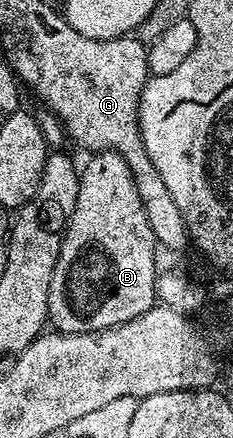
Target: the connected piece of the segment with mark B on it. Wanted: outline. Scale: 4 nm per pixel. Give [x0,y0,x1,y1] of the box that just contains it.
[48,152,158,334]

